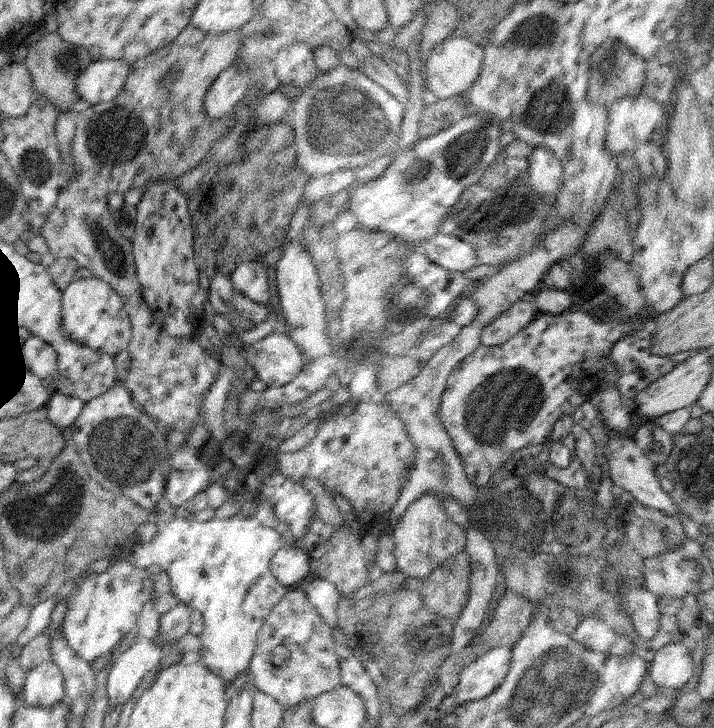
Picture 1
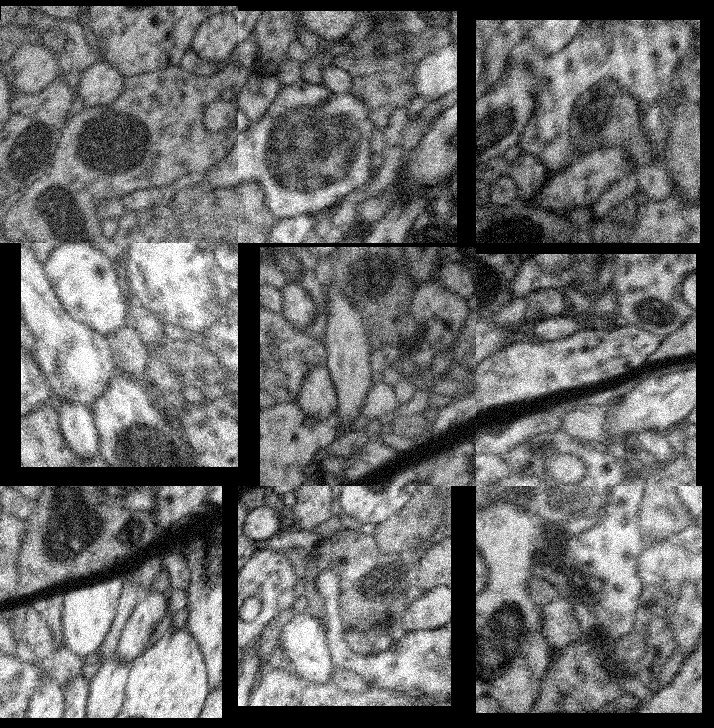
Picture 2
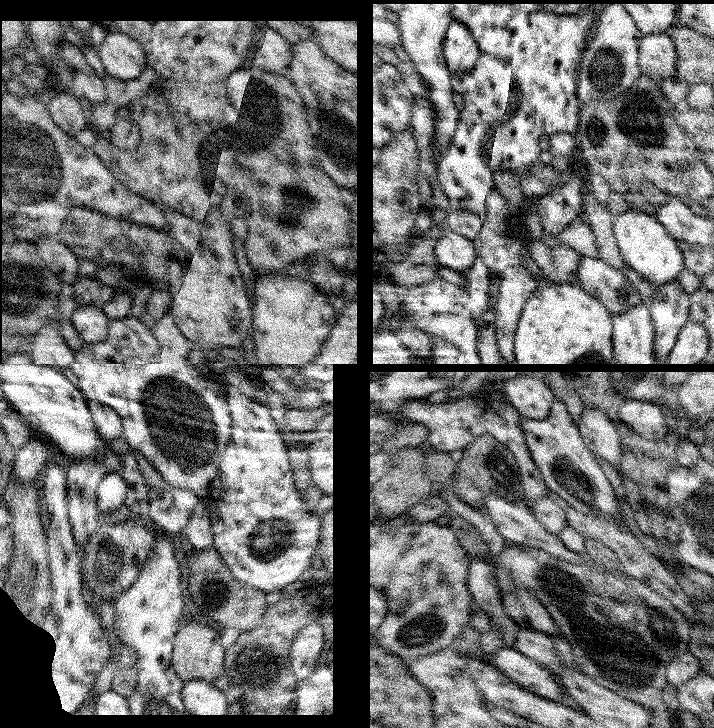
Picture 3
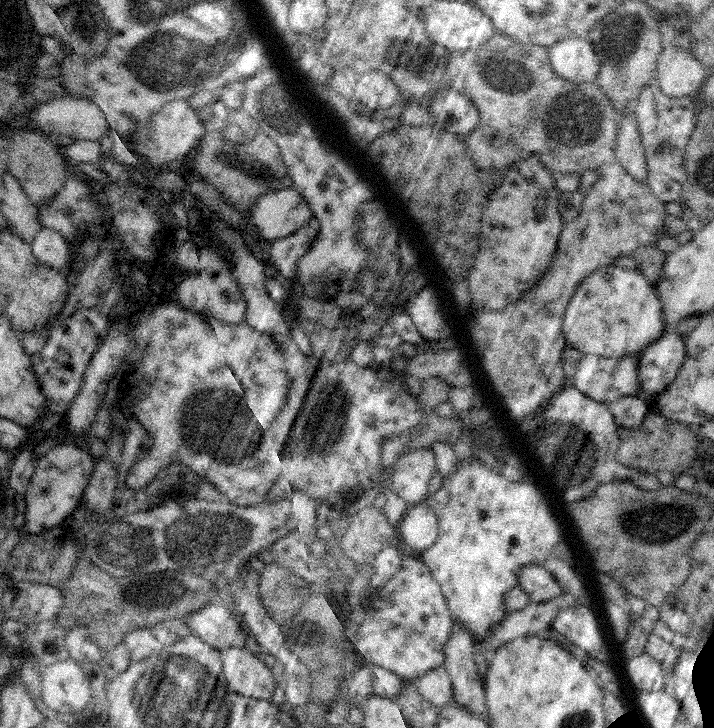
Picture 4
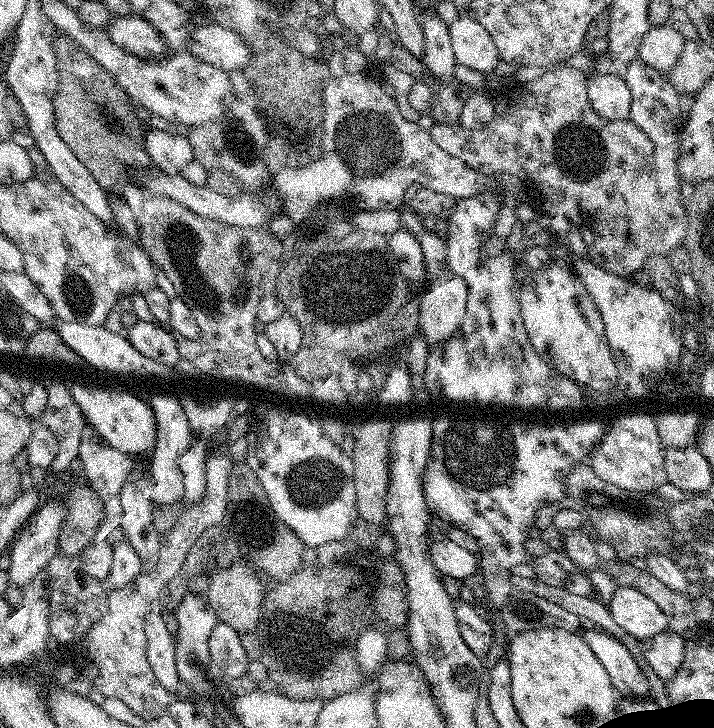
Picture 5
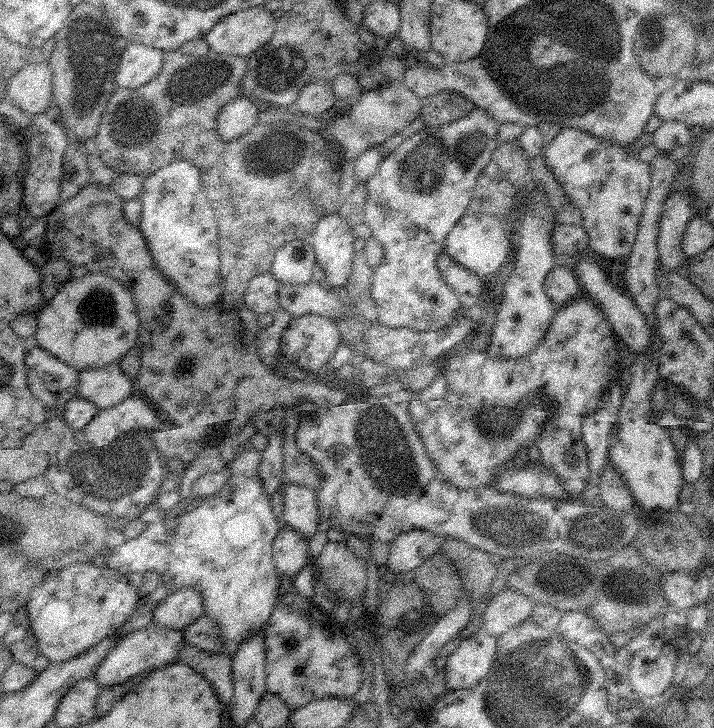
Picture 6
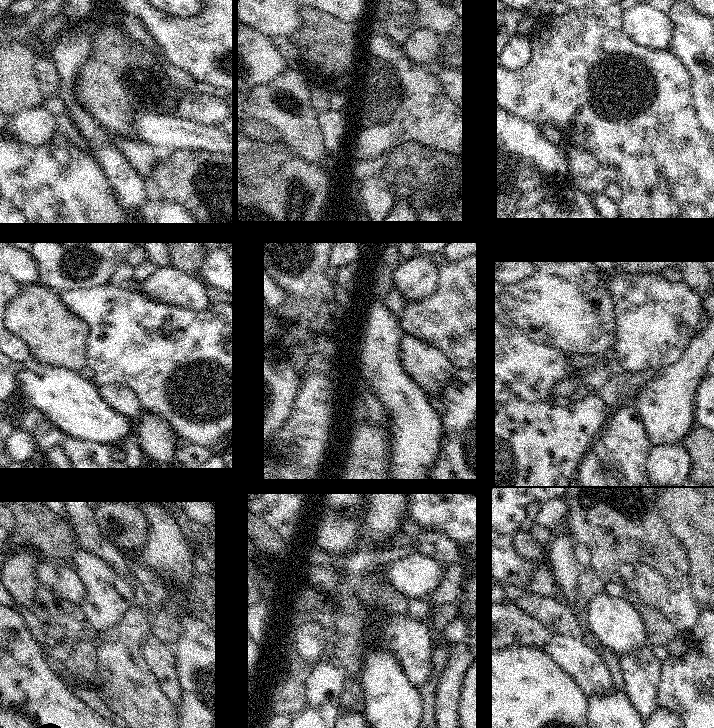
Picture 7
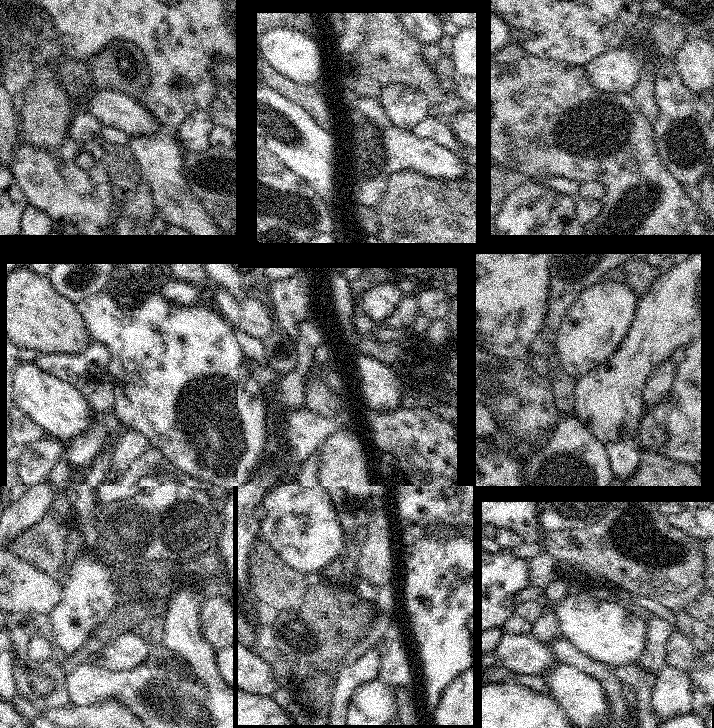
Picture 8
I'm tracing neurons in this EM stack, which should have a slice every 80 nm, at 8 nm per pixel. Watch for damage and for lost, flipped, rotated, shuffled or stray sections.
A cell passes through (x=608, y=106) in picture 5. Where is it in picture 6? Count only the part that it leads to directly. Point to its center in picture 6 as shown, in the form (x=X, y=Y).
(x=139, y=64)

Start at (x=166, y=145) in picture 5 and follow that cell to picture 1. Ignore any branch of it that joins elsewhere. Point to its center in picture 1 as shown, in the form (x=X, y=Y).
(x=545, y=172)

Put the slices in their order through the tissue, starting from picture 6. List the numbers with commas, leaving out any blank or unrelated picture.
6, 4, 1, 8, 2, 3, 7, 5

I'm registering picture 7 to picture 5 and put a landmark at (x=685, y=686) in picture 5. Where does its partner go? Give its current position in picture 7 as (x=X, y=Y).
(x=662, y=699)

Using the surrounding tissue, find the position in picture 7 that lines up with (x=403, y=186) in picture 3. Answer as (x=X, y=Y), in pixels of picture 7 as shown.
(x=343, y=505)

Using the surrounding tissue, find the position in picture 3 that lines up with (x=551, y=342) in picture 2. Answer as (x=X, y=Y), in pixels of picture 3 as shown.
(x=532, y=685)

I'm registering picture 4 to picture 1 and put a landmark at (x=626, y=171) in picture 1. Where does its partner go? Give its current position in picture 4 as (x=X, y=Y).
(x=109, y=158)

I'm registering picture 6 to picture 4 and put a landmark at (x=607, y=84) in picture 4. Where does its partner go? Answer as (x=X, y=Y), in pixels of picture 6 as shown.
(x=102, y=94)

